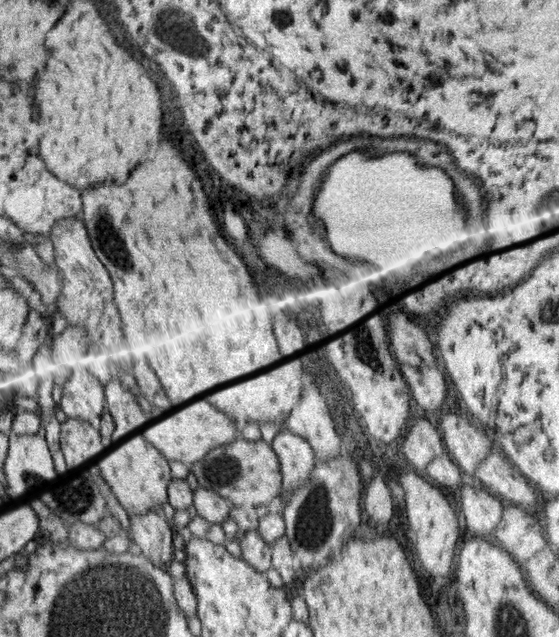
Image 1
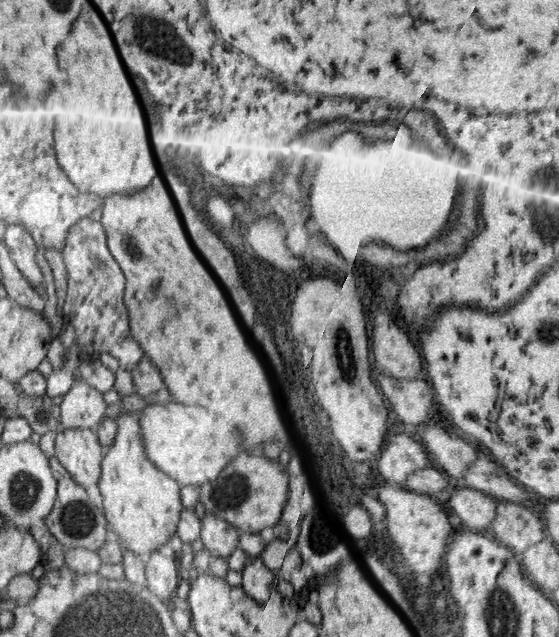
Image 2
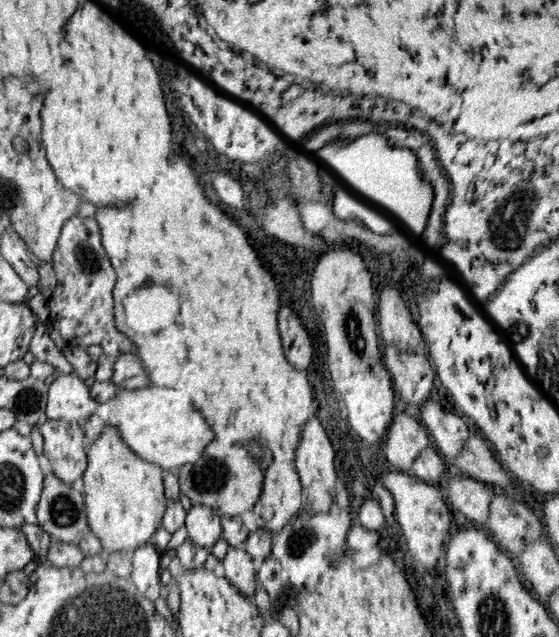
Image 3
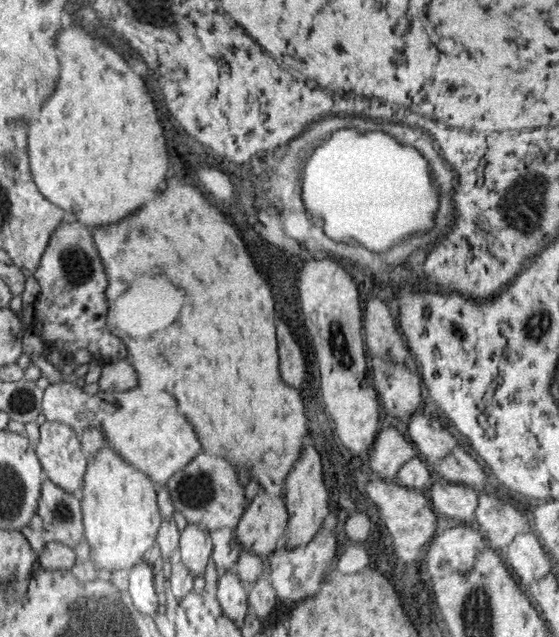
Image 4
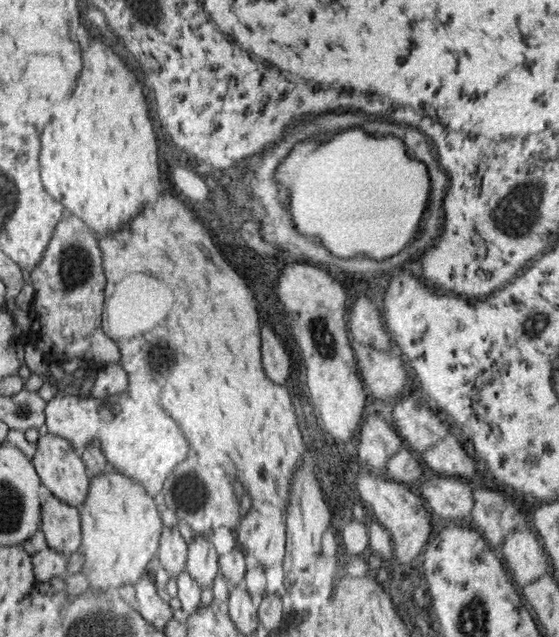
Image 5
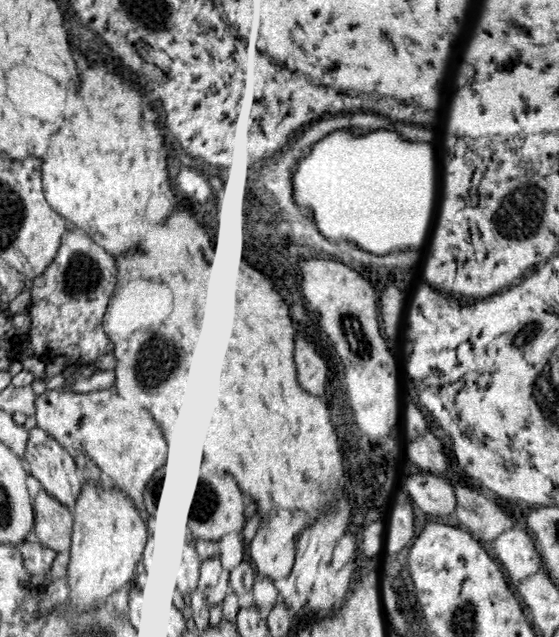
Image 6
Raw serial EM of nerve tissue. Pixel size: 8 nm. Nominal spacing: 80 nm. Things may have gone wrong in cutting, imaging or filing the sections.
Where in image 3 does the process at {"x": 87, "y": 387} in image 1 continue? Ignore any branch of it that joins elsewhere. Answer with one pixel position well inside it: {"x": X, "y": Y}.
{"x": 69, "y": 400}

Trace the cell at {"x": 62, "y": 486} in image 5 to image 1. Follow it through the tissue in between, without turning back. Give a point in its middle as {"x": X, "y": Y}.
{"x": 83, "y": 447}

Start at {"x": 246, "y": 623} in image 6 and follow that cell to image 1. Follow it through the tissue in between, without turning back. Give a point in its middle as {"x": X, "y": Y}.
{"x": 257, "y": 554}

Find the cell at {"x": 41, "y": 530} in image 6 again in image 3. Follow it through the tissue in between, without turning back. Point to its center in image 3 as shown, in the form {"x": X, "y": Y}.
{"x": 61, "y": 511}

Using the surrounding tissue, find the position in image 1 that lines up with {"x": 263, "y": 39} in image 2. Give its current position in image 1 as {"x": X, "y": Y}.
{"x": 279, "y": 38}

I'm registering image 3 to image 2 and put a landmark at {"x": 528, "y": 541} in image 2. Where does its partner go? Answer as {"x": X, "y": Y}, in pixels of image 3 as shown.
{"x": 530, "y": 547}

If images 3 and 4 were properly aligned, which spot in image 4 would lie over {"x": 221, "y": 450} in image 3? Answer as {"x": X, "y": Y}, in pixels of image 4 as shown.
{"x": 218, "y": 461}

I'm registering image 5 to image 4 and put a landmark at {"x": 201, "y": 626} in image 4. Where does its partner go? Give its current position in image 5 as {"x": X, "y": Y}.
{"x": 213, "y": 627}

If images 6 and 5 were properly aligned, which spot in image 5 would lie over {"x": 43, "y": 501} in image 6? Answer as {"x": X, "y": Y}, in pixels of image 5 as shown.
{"x": 50, "y": 509}

